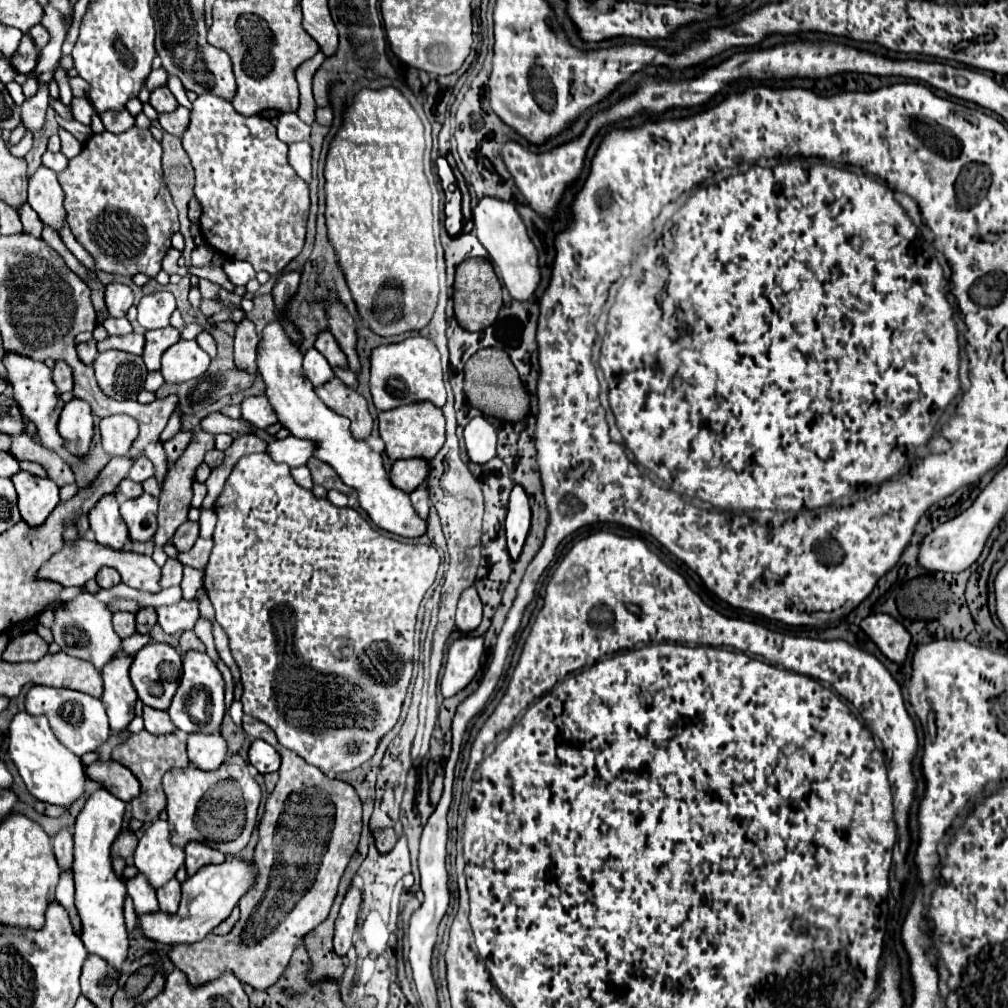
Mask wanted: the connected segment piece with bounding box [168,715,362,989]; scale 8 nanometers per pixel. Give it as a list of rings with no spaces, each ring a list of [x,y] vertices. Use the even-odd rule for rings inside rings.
[[[244,715],[242,727],[250,737],[258,737],[258,739],[270,743],[282,757],[282,765],[278,771],[280,779],[276,783],[276,789],[270,793],[270,797],[266,801],[266,809],[264,809],[264,815],[258,825],[258,845],[254,849],[256,877],[254,877],[254,883],[248,889],[248,893],[238,903],[240,919],[228,935],[210,933],[202,941],[196,941],[190,945],[174,945],[172,951],[168,953],[168,957],[174,961],[174,965],[178,969],[182,969],[188,975],[192,985],[204,985],[204,983],[216,979],[220,973],[232,971],[242,983],[248,983],[254,989],[266,989],[282,975],[282,971],[288,965],[292,951],[298,947],[298,943],[328,917],[328,911],[330,911],[332,901],[336,897],[338,881],[340,881],[352,853],[356,851],[356,845],[360,839],[362,799],[358,797],[356,789],[350,783],[336,779],[336,777],[330,779],[326,773],[322,773],[322,769],[308,765],[294,751],[280,745],[280,741],[276,739],[276,733],[266,723]],[[296,795],[298,795],[296,803],[290,803],[290,797],[296,797]],[[290,805],[304,807],[304,813],[296,815],[296,811],[292,811],[292,815],[290,815],[288,809],[296,809]],[[292,841],[298,843],[298,849],[296,849],[298,857],[286,855],[286,853],[290,853],[288,843],[292,843]]]

